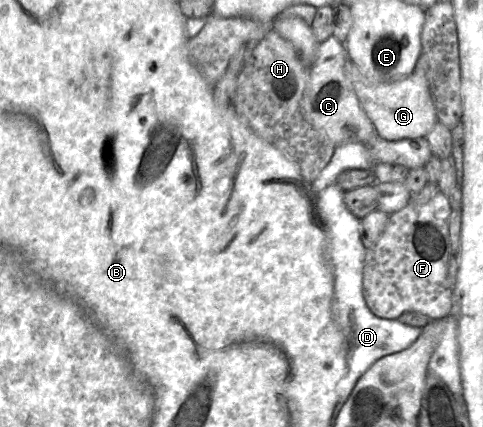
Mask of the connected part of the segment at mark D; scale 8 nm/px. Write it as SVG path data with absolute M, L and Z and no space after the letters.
M351 142L337 145L329 163L311 183L315 196L315 209L327 235L327 252L333 272L334 287L331 303L332 319L342 329L347 342L346 375L339 381L336 391L338 406L349 397L360 377L379 359L410 347L423 328L402 324L398 320L382 319L368 308L362 288L363 264L366 255L360 238L360 220L350 213L344 200L344 190L337 183L338 175L346 169L373 169L365 144Z

